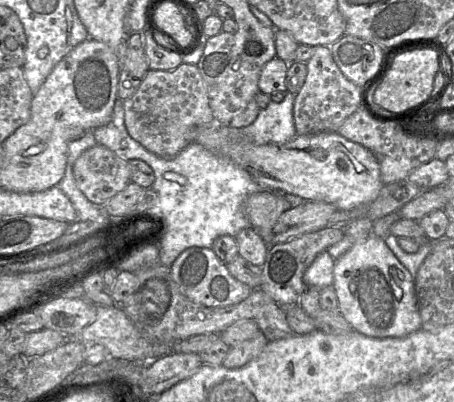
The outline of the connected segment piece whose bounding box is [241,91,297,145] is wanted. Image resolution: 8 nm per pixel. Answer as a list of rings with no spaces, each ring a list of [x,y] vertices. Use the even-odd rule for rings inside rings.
[[[287,91],[286,97],[280,103],[271,101],[269,105],[260,110],[256,120],[249,126],[241,128],[243,134],[249,137],[254,144],[285,144],[297,136],[294,119],[293,119],[293,106],[295,94]]]

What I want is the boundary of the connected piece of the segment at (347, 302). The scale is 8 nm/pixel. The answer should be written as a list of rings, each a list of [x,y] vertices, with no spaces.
[[[370,235],[335,260],[333,288],[339,312],[353,330],[373,338],[402,338],[421,329],[414,279],[383,238]]]

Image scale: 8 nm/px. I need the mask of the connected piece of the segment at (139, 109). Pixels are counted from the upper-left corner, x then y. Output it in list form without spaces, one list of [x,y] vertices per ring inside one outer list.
[[[182,63],[175,70],[149,69],[135,93],[123,100],[124,123],[129,135],[148,151],[172,159],[195,139],[199,132],[214,123],[206,86],[197,65]]]

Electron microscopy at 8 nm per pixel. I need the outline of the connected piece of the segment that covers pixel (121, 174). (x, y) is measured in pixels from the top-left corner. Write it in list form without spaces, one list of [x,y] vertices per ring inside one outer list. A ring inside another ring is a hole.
[[[100,144],[78,157],[73,174],[79,190],[96,205],[104,205],[130,182],[128,161]]]

